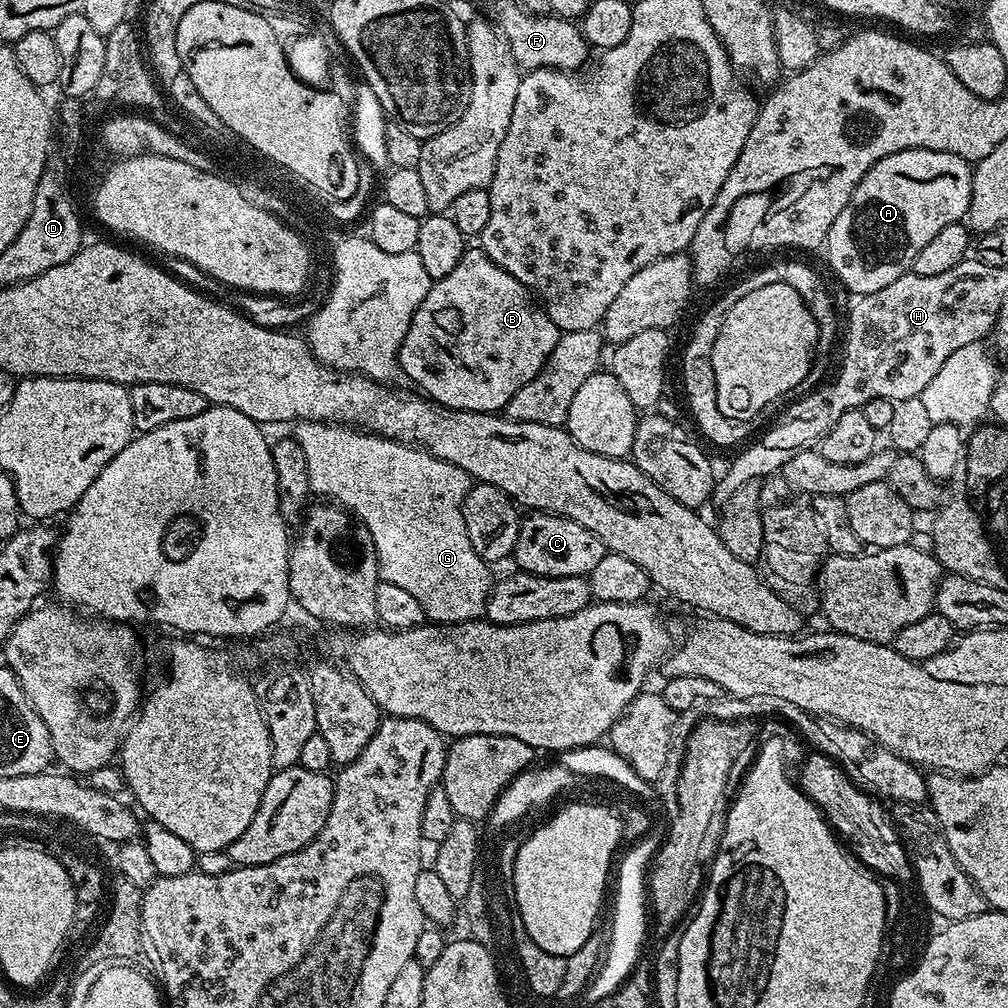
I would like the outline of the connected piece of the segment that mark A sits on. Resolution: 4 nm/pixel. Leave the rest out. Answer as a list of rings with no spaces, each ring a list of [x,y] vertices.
[[[915,148],[874,162],[862,182],[858,182],[846,210],[842,210],[842,214],[834,218],[834,226],[830,226],[826,249],[833,274],[856,298],[874,294],[874,290],[882,290],[882,286],[890,286],[894,278],[902,278],[911,269],[914,258],[918,258],[918,250],[922,250],[942,226],[959,224],[967,217],[971,193],[972,168],[969,161],[958,158],[958,154]]]

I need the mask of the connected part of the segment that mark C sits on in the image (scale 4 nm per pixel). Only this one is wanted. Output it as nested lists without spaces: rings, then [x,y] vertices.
[[[533,511],[521,519],[514,561],[516,560],[515,567],[519,571],[535,576],[587,577],[594,570],[594,566],[598,566],[605,551],[602,538],[578,526],[578,522],[565,516],[555,516],[553,512]]]

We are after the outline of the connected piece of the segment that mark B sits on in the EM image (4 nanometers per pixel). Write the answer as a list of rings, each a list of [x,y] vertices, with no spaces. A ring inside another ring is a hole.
[[[473,246],[462,254],[458,266],[454,266],[446,278],[435,281],[426,298],[422,298],[410,322],[410,330],[406,330],[400,343],[398,368],[414,383],[420,384],[416,385],[419,391],[441,408],[496,414],[507,409],[516,391],[542,370],[561,335],[560,328],[554,326],[543,307],[530,295],[527,286],[506,274],[506,270],[495,264],[483,248]]]

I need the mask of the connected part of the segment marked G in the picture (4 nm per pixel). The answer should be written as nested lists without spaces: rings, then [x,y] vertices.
[[[305,420],[295,425],[294,437],[298,445],[302,446],[302,451],[306,454],[306,465],[309,470],[309,486],[313,493],[325,492],[329,501],[335,502],[341,508],[351,510],[356,519],[370,530],[370,538],[374,538],[374,550],[380,563],[380,578],[386,582],[394,582],[394,586],[402,586],[402,590],[408,593],[422,605],[425,617],[429,621],[438,624],[461,624],[467,620],[479,620],[485,615],[488,606],[488,595],[492,592],[494,583],[493,569],[487,560],[478,554],[474,554],[474,546],[470,546],[470,538],[466,538],[466,522],[462,518],[460,507],[464,504],[464,499],[468,489],[472,487],[474,481],[461,468],[454,466],[445,460],[439,460],[436,456],[422,448],[417,448],[411,444],[399,444],[396,440],[387,440],[384,436],[374,436],[370,432],[357,430],[351,426],[342,424],[325,424],[323,420]]]

